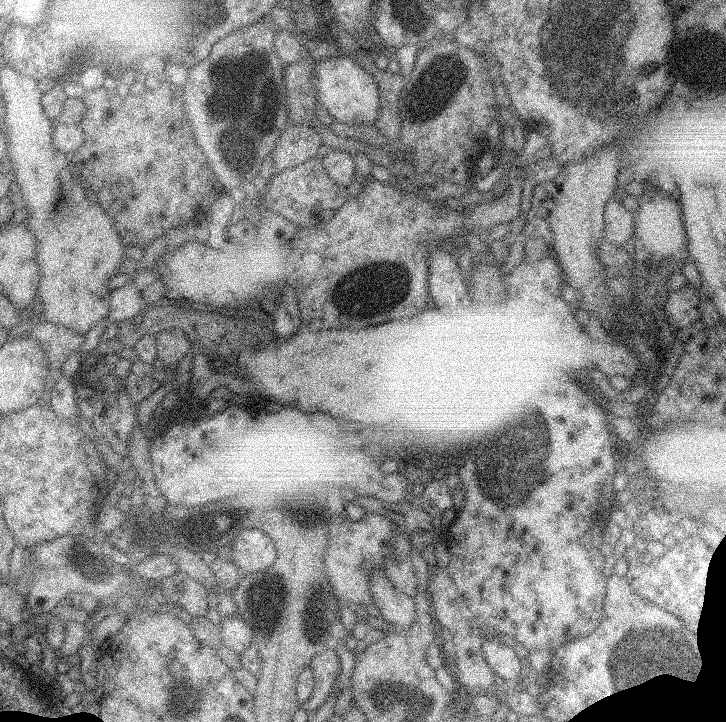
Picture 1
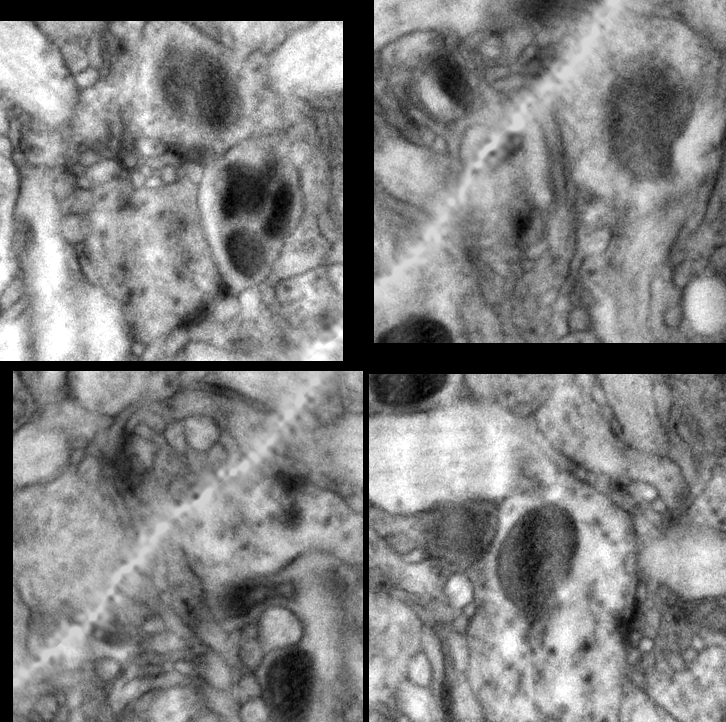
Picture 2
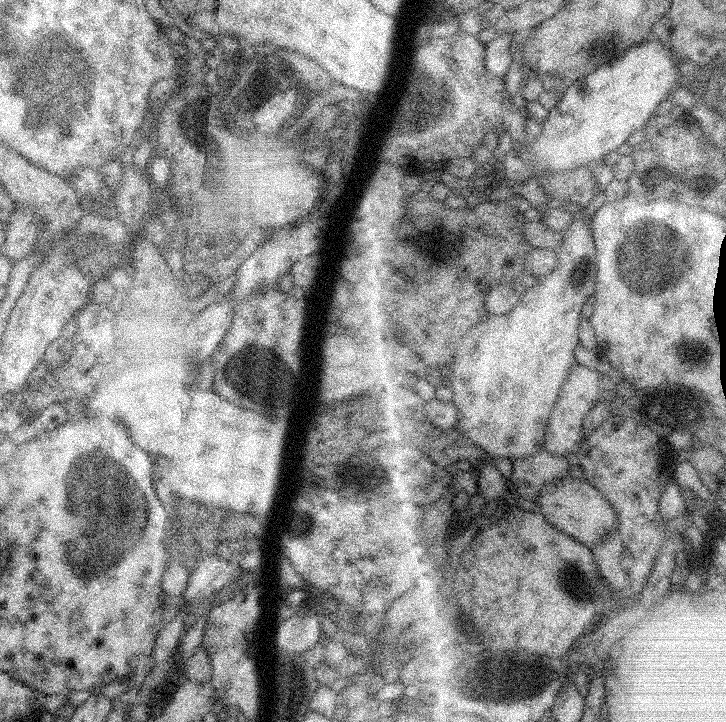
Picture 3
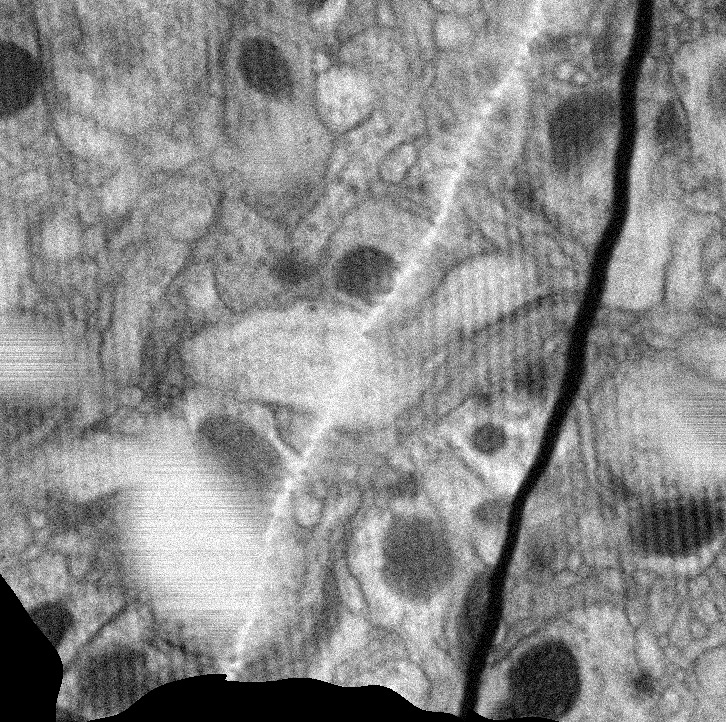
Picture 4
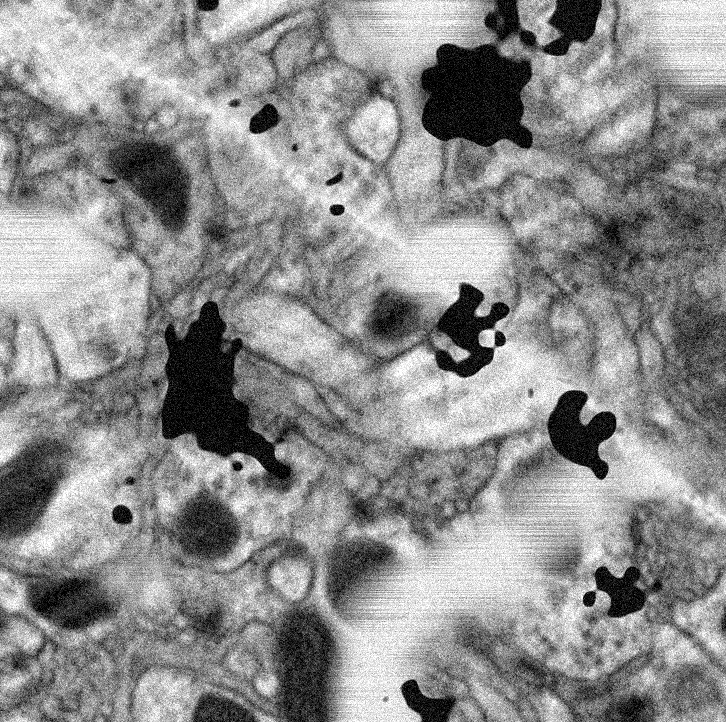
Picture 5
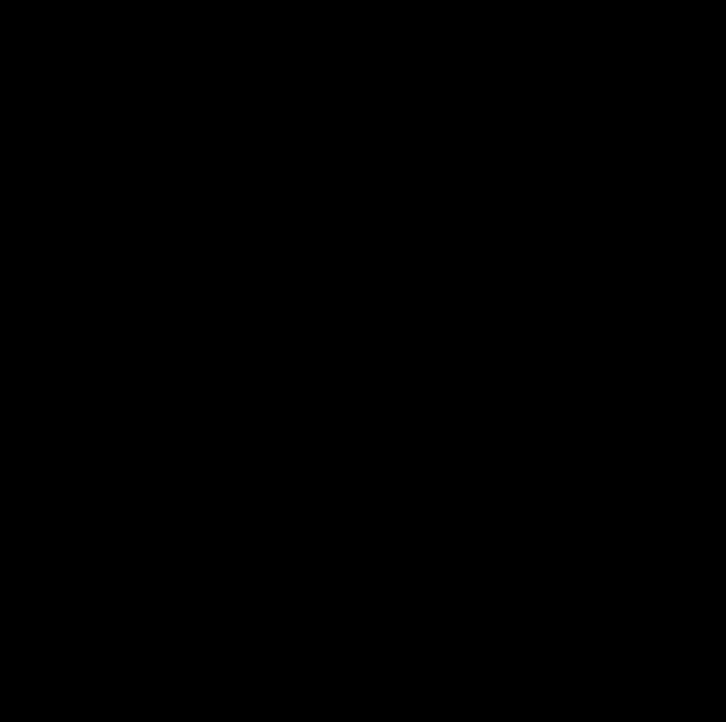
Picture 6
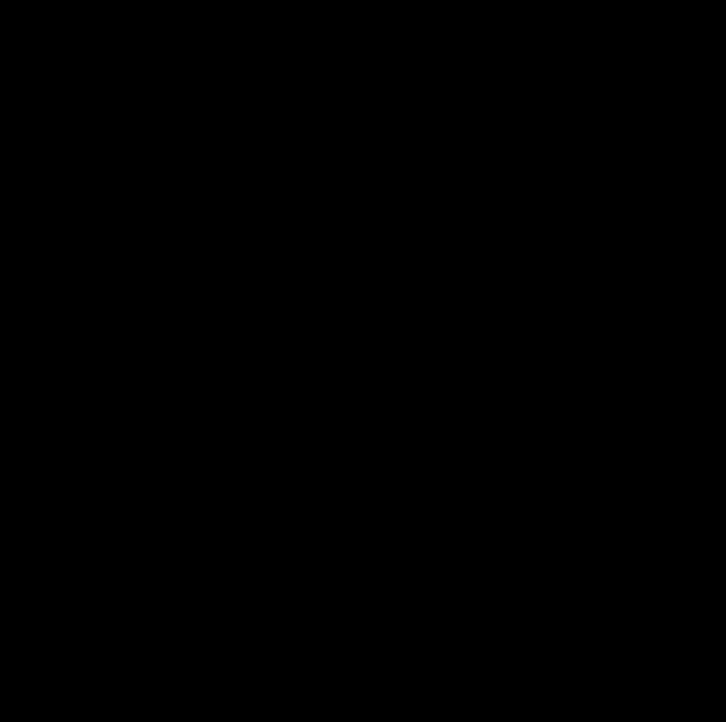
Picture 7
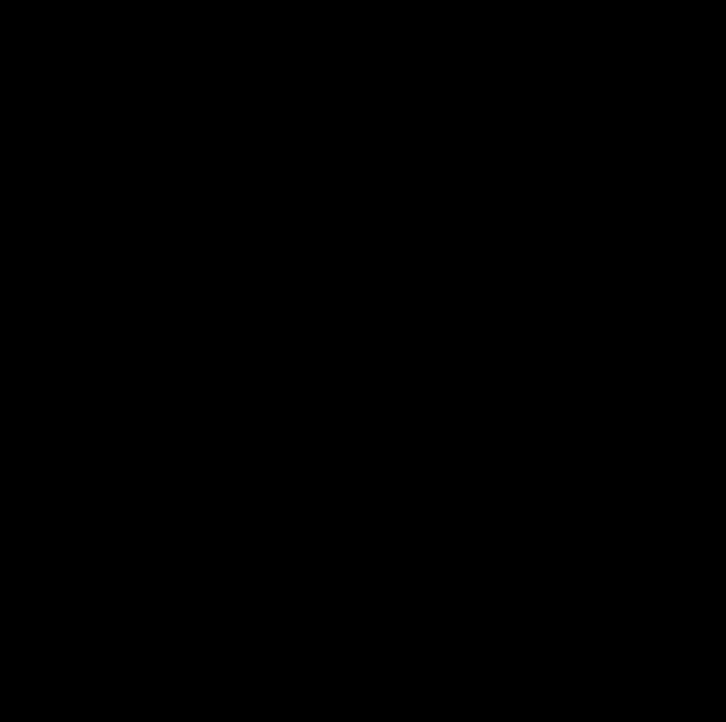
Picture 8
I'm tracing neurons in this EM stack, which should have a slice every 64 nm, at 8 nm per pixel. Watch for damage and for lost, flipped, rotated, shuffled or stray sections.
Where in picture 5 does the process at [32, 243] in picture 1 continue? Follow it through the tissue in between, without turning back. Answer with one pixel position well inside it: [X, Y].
[33, 367]

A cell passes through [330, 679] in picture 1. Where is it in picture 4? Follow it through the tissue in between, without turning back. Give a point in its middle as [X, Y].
[405, 561]

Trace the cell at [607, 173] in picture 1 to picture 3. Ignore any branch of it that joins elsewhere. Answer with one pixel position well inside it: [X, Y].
[57, 290]

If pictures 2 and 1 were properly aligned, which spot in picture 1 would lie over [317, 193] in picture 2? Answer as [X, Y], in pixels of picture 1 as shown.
[302, 86]

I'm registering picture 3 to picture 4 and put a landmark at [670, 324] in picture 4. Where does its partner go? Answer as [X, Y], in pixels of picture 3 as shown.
[544, 476]

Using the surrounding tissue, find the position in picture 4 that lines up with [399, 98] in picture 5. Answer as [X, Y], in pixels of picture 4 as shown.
[309, 72]

